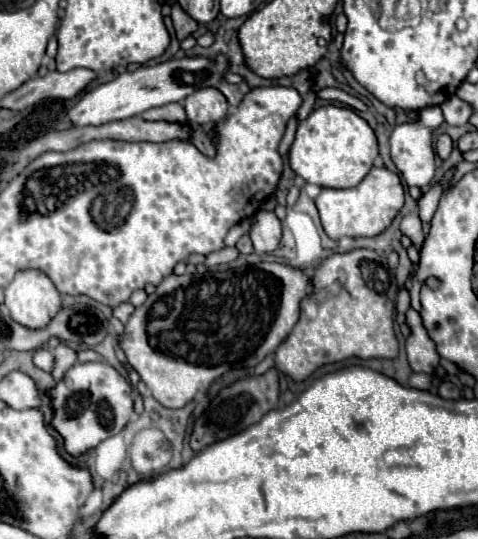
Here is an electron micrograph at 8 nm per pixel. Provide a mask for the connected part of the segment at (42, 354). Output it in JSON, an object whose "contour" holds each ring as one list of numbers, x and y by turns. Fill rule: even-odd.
{"contour":[[39,349,39,351,35,353,35,365,39,365,41,369,51,371,51,369,53,369,53,363,55,363,55,359,53,359,51,351,47,351,47,349]]}

